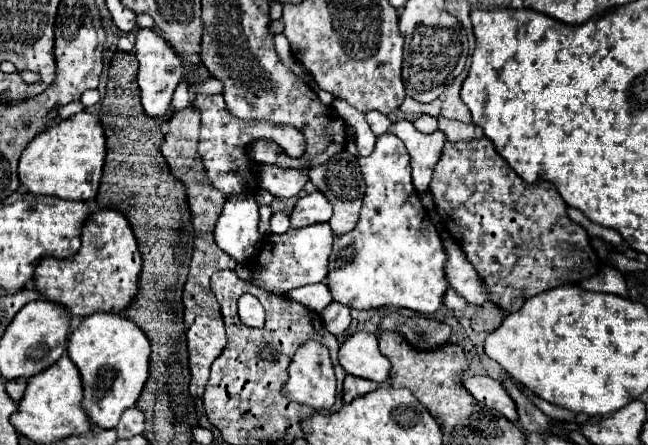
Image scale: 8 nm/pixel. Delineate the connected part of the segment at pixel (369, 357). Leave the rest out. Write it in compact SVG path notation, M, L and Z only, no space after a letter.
M355 332L351 334L341 350L339 350L339 364L347 374L375 380L385 384L389 380L391 362L379 350L377 336L373 332Z

